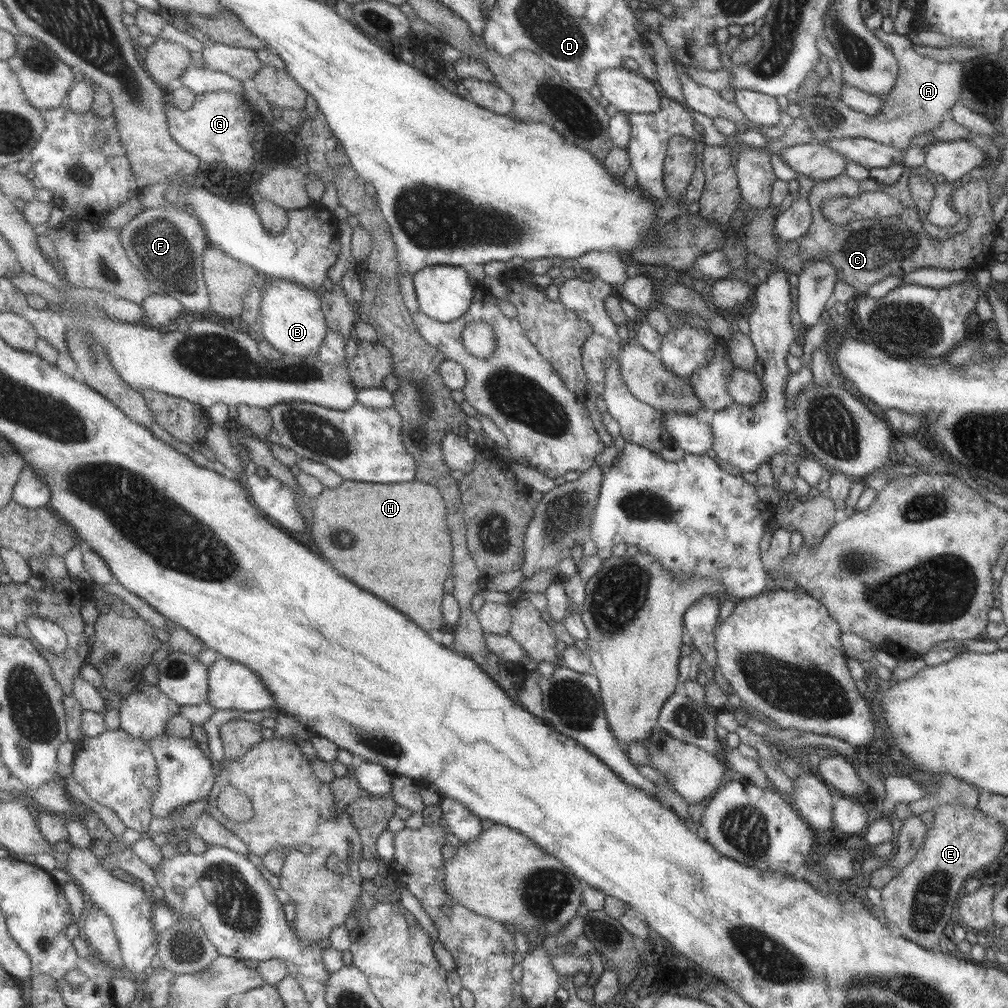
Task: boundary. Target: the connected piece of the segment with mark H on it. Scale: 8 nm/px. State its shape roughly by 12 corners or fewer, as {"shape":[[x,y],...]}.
{"shape":[[423,481],[324,487],[315,549],[448,628],[447,510]]}

